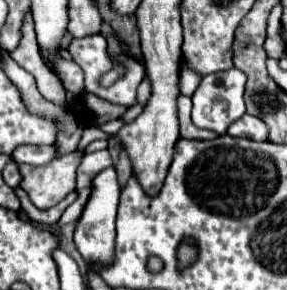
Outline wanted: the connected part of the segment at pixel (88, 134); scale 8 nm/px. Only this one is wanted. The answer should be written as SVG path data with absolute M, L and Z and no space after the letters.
M93 126L85 127L82 133L82 138L78 143L78 150L83 151L92 141L97 139L109 140L110 135L103 132L101 129Z

